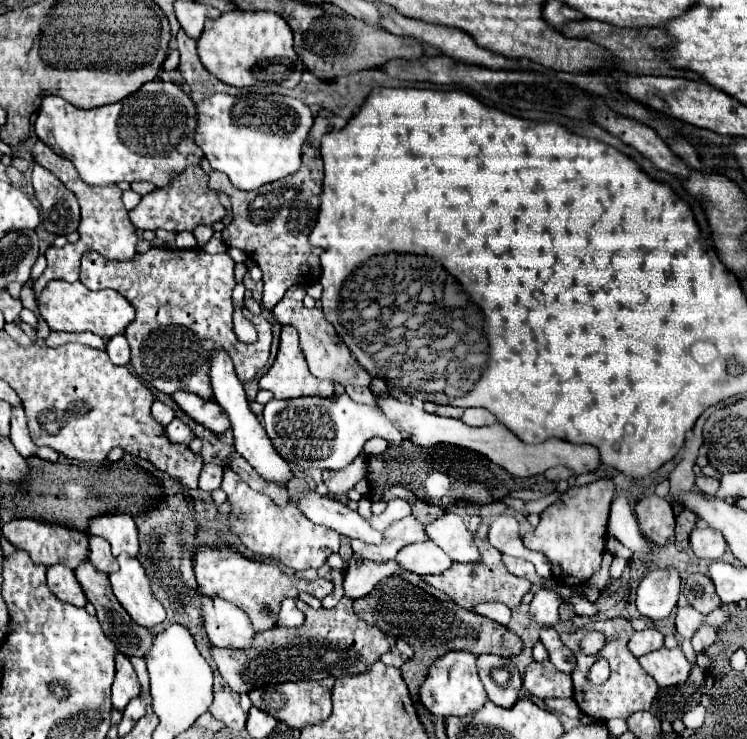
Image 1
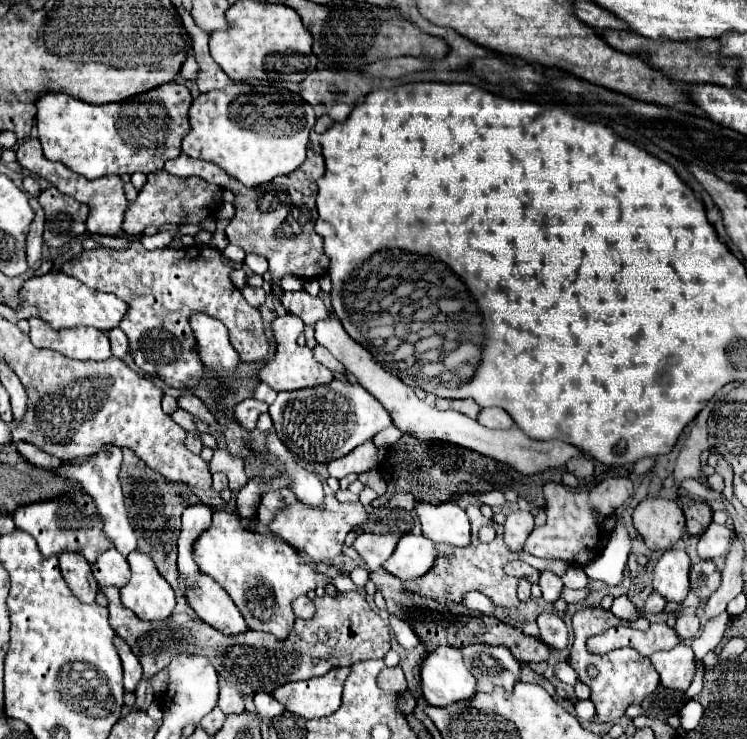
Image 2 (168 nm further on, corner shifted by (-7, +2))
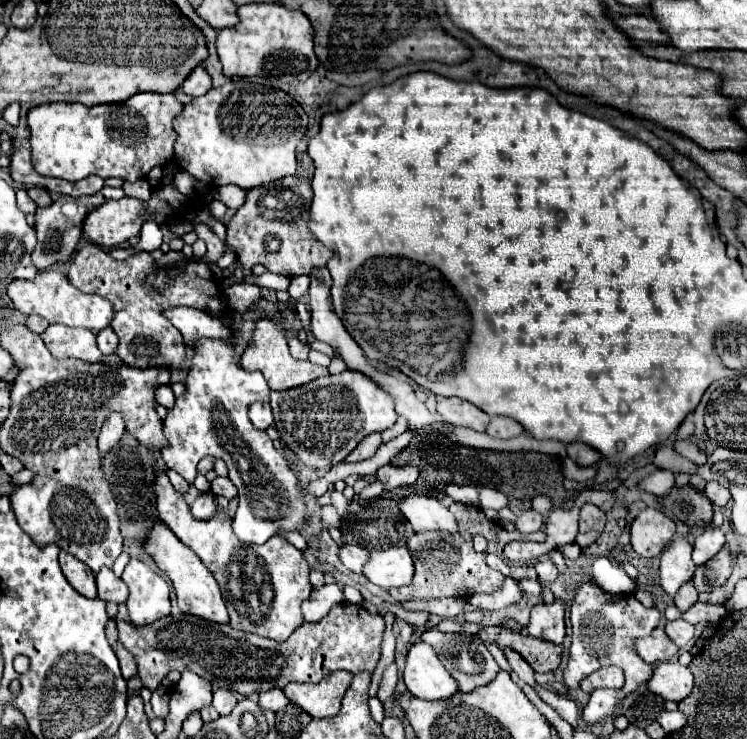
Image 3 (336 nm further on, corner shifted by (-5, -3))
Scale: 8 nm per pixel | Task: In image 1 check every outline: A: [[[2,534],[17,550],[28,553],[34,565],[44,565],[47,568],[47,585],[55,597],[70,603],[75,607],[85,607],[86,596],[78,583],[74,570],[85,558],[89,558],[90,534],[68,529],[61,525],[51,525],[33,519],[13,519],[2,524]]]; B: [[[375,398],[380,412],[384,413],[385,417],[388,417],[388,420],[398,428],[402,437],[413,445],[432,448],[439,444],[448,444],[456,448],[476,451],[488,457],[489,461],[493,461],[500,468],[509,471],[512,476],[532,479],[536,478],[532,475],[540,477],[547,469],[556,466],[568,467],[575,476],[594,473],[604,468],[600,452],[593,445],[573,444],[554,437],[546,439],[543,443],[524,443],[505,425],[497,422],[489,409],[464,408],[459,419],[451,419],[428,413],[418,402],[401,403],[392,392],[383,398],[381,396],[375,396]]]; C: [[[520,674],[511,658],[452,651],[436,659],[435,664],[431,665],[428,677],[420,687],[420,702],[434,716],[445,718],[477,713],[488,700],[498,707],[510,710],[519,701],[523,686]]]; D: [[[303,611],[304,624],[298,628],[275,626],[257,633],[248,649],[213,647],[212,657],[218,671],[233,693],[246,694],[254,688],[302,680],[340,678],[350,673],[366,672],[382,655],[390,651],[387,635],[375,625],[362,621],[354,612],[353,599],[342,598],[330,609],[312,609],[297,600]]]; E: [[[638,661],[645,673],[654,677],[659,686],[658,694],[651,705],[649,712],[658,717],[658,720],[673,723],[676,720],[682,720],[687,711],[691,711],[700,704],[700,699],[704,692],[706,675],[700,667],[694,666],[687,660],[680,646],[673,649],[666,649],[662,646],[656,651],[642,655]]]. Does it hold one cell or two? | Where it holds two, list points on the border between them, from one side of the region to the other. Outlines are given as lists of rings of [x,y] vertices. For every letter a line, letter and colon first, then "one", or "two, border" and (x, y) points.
A: two, border (47, 568), (51, 564), (64, 564), (73, 570)
B: two, border (459, 420), (470, 426), (484, 426), (497, 422)
C: two, border (477, 656), (475, 664), (478, 669), (478, 676), (489, 699)
D: one
E: two, border (691, 668), (684, 682), (659, 688)

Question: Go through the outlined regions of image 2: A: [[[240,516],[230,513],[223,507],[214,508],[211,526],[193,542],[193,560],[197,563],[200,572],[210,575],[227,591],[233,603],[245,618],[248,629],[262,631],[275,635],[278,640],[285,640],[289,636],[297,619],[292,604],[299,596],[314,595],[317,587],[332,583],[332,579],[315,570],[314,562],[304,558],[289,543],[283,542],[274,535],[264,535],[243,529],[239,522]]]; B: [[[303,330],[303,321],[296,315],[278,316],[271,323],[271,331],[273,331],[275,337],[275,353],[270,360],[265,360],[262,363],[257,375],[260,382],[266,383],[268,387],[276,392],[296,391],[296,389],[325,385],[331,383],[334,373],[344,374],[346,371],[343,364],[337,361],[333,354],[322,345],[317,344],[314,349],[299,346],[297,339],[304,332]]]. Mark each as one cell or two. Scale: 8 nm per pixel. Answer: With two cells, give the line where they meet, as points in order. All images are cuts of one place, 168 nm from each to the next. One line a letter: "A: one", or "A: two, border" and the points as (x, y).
A: one
B: two, border (312, 349), (314, 358), (335, 372)

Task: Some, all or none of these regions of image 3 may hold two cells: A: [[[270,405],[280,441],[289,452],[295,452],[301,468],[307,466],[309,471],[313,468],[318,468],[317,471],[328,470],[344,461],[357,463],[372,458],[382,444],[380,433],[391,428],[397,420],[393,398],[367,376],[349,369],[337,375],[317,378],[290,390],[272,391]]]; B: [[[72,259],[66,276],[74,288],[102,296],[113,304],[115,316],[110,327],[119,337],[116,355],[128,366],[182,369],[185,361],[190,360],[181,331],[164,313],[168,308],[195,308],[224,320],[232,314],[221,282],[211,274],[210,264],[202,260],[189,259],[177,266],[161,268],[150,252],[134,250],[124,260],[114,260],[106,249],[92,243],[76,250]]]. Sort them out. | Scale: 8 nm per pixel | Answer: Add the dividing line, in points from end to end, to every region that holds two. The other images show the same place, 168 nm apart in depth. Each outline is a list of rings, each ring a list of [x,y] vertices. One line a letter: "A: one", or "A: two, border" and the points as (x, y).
A: two, border (379, 433), (374, 432), (367, 435), (345, 460)
B: one

